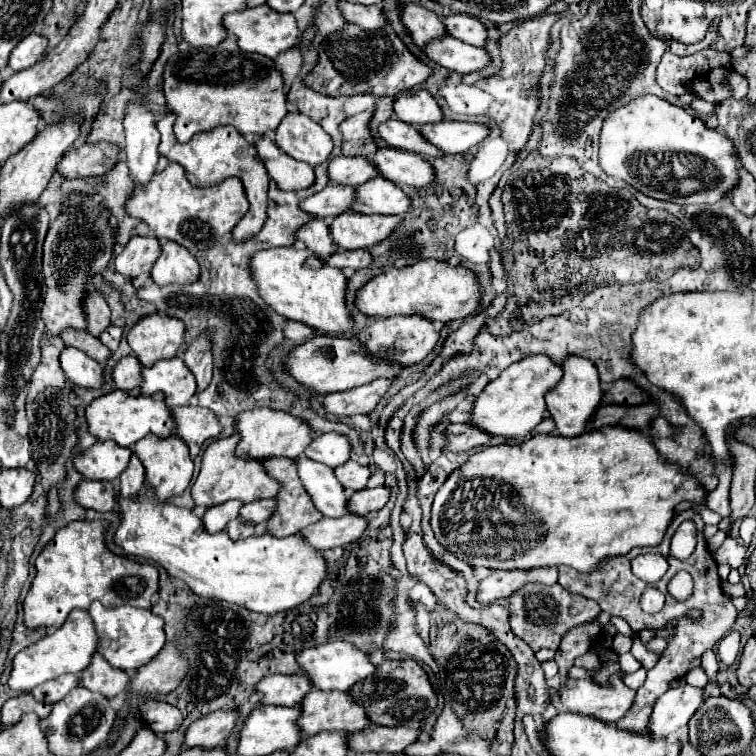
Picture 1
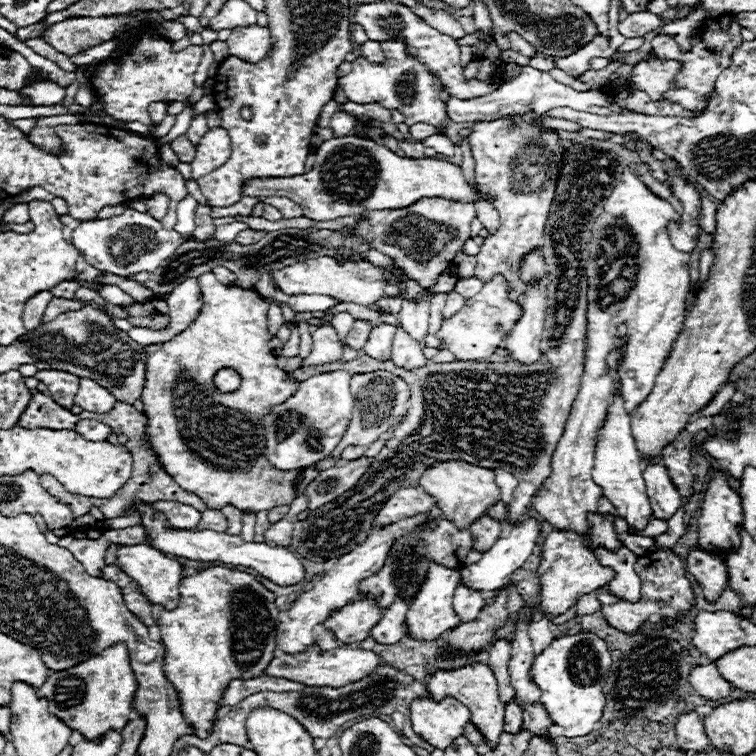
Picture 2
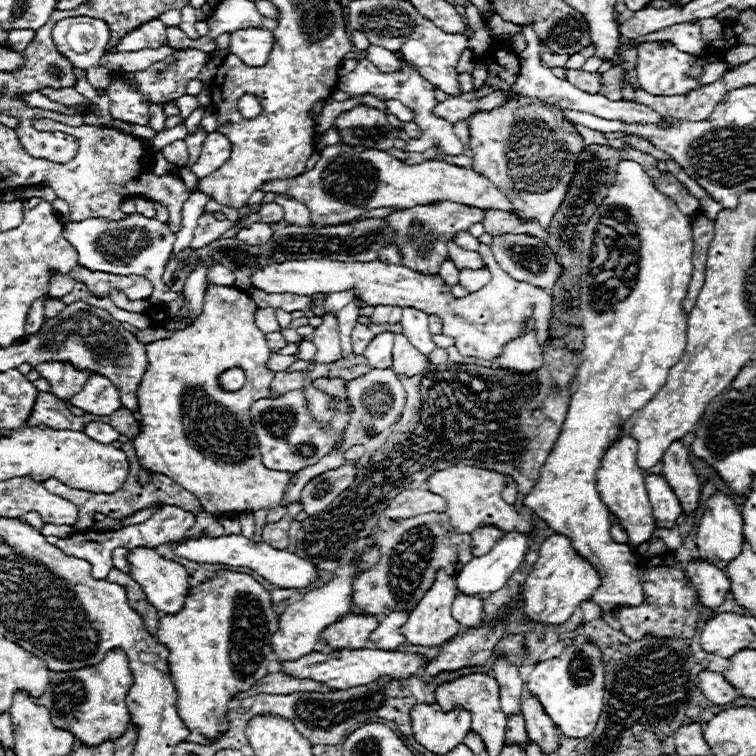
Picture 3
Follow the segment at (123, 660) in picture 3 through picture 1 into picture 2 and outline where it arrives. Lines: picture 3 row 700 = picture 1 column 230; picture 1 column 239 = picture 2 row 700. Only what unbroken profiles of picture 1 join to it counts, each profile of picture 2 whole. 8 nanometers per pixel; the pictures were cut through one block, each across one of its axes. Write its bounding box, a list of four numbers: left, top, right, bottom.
[38,644,138,738]

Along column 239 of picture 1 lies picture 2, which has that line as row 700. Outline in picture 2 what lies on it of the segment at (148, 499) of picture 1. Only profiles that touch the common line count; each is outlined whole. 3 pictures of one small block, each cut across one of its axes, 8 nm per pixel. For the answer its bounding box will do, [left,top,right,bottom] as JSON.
[530,632,612,738]

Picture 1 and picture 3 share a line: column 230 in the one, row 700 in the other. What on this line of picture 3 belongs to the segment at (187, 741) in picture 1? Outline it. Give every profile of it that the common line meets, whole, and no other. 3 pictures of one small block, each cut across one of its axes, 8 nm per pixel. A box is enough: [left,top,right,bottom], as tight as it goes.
[698,670,740,704]

